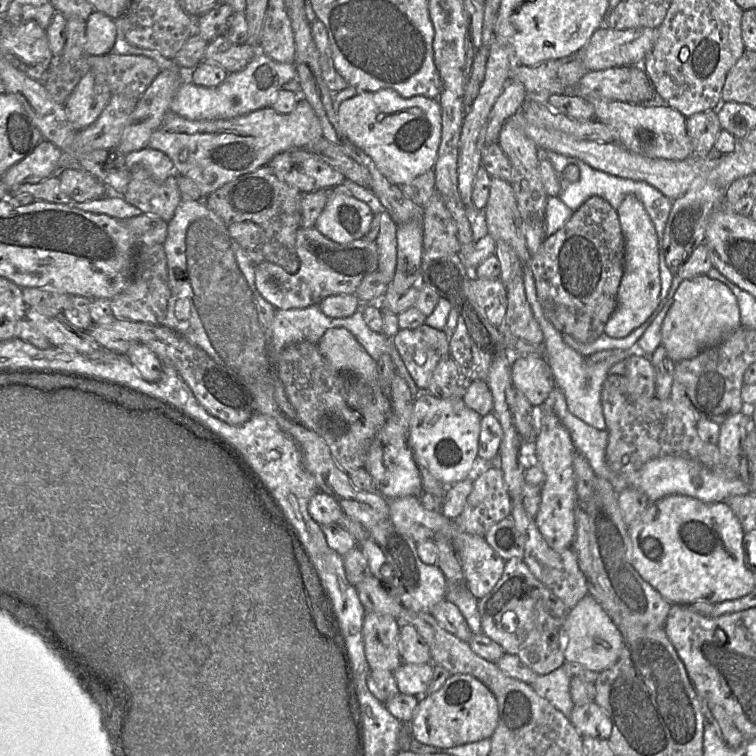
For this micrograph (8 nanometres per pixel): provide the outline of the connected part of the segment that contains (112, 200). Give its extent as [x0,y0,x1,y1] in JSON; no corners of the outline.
[72,194,142,220]

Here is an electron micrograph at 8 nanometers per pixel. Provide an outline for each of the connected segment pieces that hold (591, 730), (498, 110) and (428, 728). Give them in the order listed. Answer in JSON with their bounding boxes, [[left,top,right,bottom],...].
[[569,701,611,740],[485,80,527,146],[409,674,498,748]]

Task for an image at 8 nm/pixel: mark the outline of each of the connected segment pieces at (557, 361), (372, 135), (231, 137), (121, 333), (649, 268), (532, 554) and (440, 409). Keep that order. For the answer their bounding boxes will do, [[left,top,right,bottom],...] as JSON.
[[524,266,616,430],[336,89,442,187],[148,97,322,197],[88,319,257,425],[604,194,661,338],[511,498,587,608],[409,392,481,487]]

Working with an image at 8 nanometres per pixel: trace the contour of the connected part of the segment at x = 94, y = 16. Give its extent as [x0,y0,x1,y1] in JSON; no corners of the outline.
[85,11,116,56]

